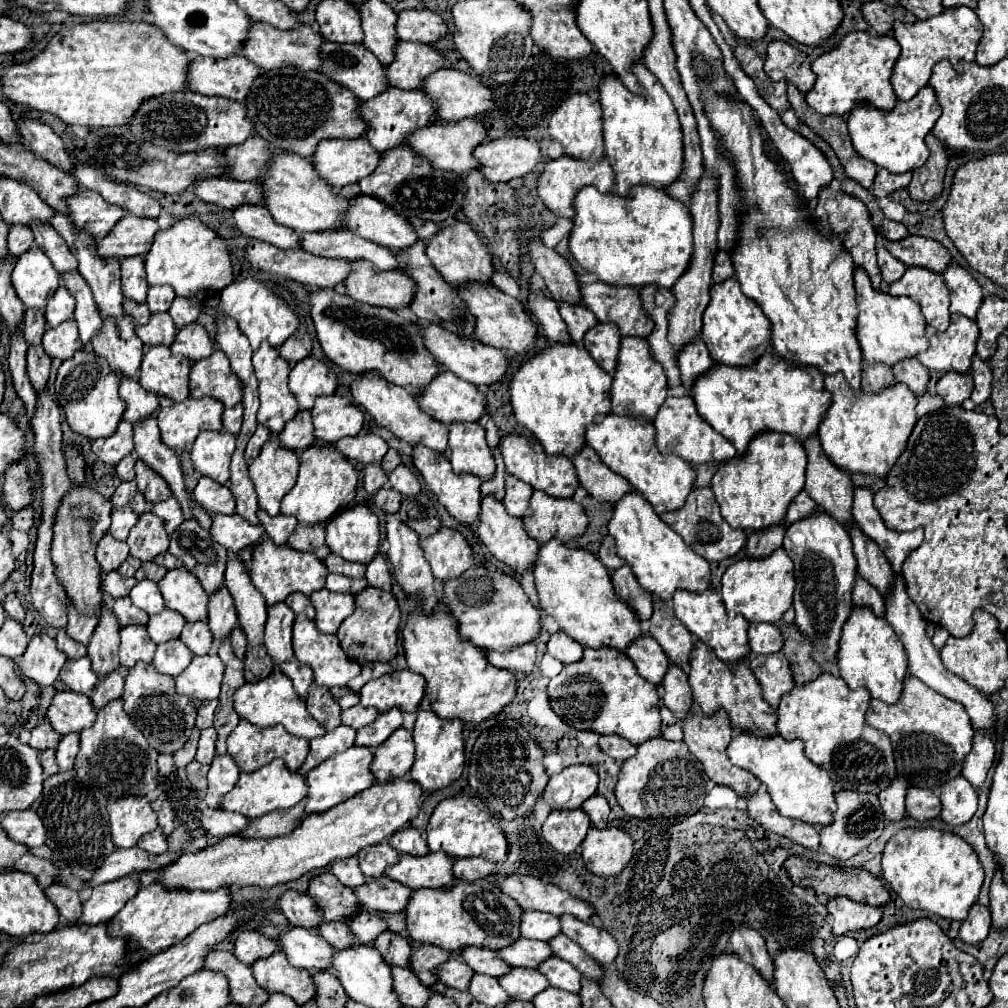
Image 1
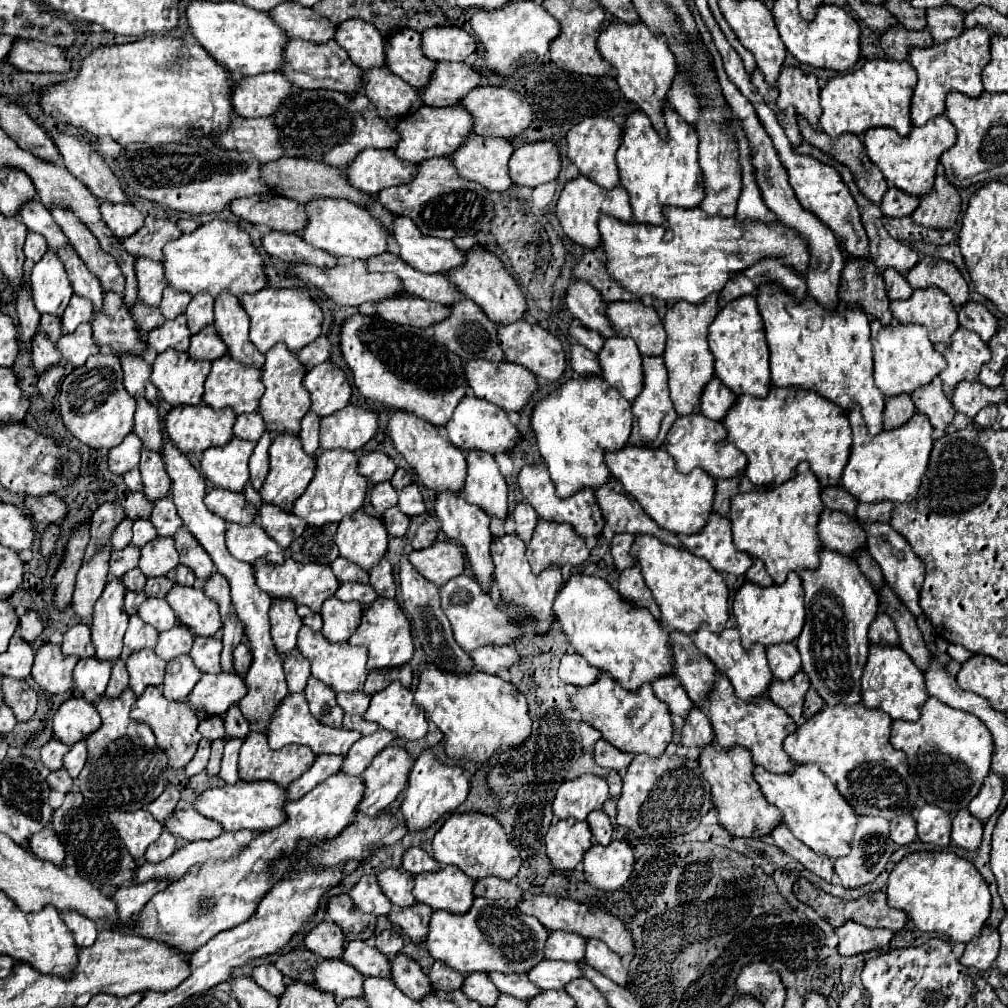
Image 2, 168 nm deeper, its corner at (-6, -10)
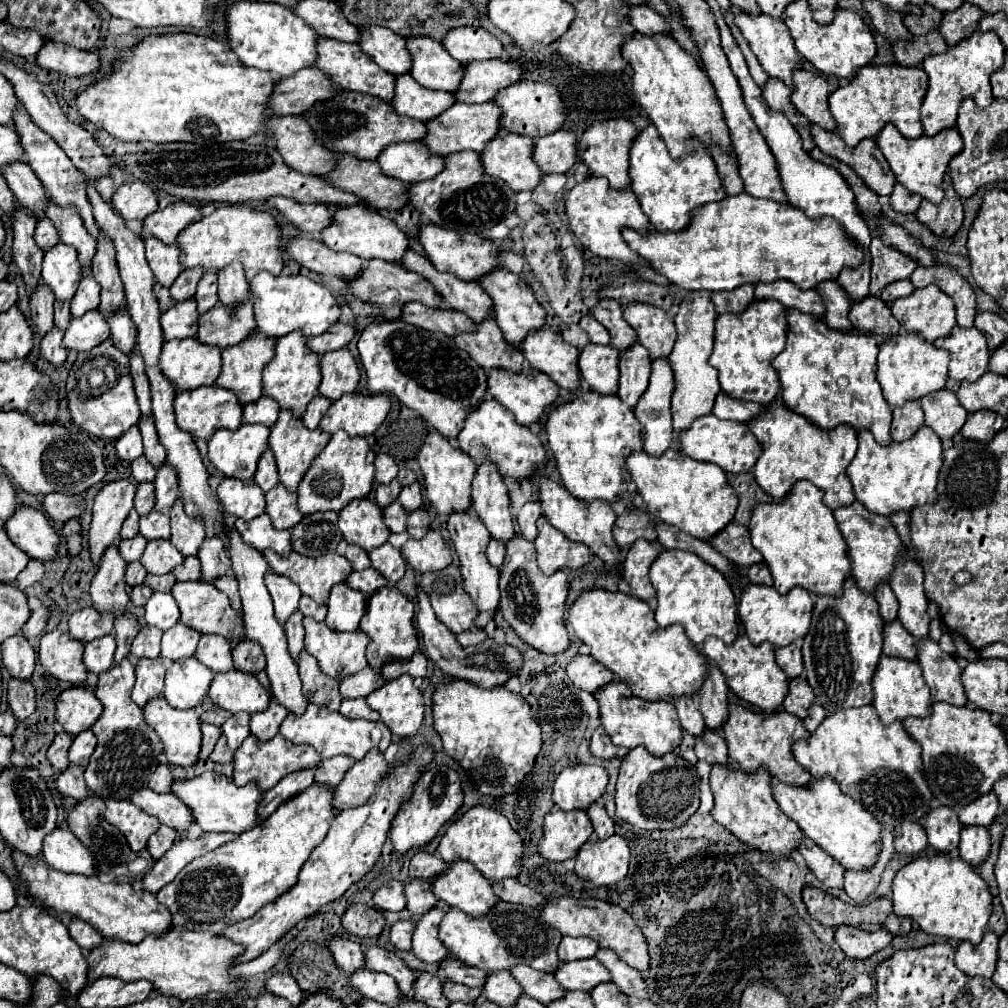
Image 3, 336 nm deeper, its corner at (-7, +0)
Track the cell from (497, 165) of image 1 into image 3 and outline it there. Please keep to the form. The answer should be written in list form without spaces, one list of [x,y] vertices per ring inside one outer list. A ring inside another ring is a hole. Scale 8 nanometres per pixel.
[[[561,129],[559,133],[535,139],[533,159],[543,173],[569,173],[577,161],[575,133]]]

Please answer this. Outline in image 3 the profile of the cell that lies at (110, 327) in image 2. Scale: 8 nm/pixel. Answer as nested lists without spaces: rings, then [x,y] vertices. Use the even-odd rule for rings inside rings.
[[[99,233],[99,237],[97,237],[97,253],[91,261],[91,275],[101,285],[99,311],[103,315],[109,315],[109,313],[115,313],[117,309],[121,309],[121,305],[125,301],[125,293],[123,293],[123,283],[119,277],[117,261],[115,261],[115,249],[113,249],[111,239],[103,233]]]

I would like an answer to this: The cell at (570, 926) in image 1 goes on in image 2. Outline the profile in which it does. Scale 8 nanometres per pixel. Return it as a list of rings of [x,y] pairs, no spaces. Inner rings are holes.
[[[586,939],[584,959],[614,983],[626,985],[626,969],[622,965],[622,957],[614,955],[614,951],[610,951],[610,947],[606,947],[606,943],[602,943],[600,939]]]

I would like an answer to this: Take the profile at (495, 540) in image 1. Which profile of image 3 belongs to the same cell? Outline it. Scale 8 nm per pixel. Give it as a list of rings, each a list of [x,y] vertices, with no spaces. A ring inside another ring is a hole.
[[[513,537],[507,543],[505,567],[501,571],[501,613],[505,621],[515,629],[515,633],[541,653],[563,653],[569,647],[569,633],[565,629],[565,601],[569,595],[569,577],[561,569],[553,575],[543,575],[537,567],[535,547],[523,537]]]

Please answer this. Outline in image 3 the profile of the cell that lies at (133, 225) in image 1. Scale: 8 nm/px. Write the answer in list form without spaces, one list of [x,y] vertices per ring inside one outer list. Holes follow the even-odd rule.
[[[175,201],[169,207],[151,213],[145,219],[145,227],[143,227],[143,235],[153,235],[157,239],[161,239],[163,243],[175,243],[177,235],[189,225],[199,221],[201,215],[201,207],[191,205],[187,201]]]

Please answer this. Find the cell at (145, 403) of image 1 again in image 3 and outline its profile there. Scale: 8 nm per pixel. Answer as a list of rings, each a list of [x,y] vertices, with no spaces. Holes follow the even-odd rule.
[[[119,309],[119,313],[115,313],[115,317],[107,317],[107,319],[109,319],[111,337],[113,337],[115,347],[129,355],[137,343],[135,323],[131,321],[131,315],[127,313],[127,309]]]

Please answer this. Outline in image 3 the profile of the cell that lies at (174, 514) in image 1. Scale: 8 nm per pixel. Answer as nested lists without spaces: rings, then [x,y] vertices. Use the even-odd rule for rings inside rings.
[[[161,465],[157,467],[157,475],[155,475],[155,511],[169,511],[171,505],[175,503],[177,495],[179,495],[179,483],[175,481],[175,469],[171,469],[171,465]]]

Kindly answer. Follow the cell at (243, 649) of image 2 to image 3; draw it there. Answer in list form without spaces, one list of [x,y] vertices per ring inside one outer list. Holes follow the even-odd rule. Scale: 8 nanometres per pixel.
[[[241,641],[235,649],[233,649],[233,661],[235,661],[235,669],[243,671],[243,673],[251,673],[257,675],[265,669],[265,655],[263,649],[255,643],[255,641]]]

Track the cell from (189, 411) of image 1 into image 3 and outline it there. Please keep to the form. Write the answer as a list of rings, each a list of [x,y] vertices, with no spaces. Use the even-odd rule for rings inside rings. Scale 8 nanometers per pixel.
[[[211,385],[211,387],[181,391],[175,397],[175,415],[177,415],[177,425],[181,429],[187,429],[195,439],[209,439],[217,429],[235,431],[243,421],[243,405],[229,389]]]

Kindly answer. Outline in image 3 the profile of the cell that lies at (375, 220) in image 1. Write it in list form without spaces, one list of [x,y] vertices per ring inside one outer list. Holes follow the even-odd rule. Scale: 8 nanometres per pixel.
[[[421,225],[419,241],[421,241],[423,249],[427,251],[427,257],[435,265],[435,269],[439,269],[443,273],[451,273],[463,281],[479,281],[493,269],[501,267],[501,261],[499,261],[501,251],[493,245],[493,241],[483,239],[479,235],[455,233],[451,229],[443,229],[437,225]]]

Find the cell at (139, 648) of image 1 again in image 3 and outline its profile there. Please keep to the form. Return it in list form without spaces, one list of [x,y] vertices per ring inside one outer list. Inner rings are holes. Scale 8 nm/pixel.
[[[137,659],[137,681],[133,687],[133,701],[139,707],[145,707],[147,701],[159,697],[163,693],[163,677],[165,677],[165,667],[161,659]]]

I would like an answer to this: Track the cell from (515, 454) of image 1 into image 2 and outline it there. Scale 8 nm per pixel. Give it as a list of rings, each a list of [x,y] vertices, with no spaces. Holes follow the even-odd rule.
[[[544,463],[522,467],[522,471],[518,475],[518,485],[520,485],[520,491],[522,491],[524,499],[538,511],[538,515],[542,519],[550,519],[550,521],[558,521],[558,523],[570,523],[582,537],[594,537],[594,535],[602,533],[604,519],[602,519],[600,507],[598,507],[598,503],[594,499],[594,491],[590,487],[582,489],[582,491],[578,491],[578,493],[574,493],[574,495],[570,495],[566,499],[558,497],[556,487],[554,487]]]

